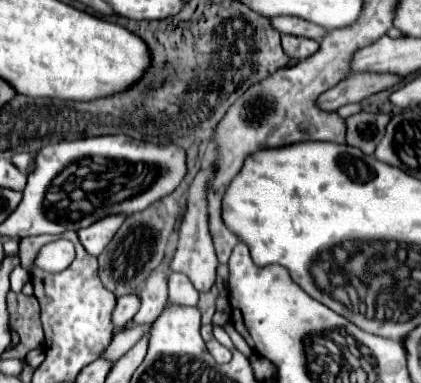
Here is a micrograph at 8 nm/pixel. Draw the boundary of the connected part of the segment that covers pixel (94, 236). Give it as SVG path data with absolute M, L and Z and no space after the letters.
M120 215L120 217L104 217L104 221L96 221L96 225L80 229L78 237L80 237L84 249L90 255L98 257L104 251L104 247L108 245L108 241L114 237L118 227L124 223L124 219L126 219L124 215Z

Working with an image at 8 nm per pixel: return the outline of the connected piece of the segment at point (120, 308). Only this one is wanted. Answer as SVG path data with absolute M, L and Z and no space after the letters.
M124 295L124 297L118 297L118 303L116 303L116 309L114 309L114 325L116 329L122 329L124 323L128 323L136 313L138 313L138 307L140 307L140 297L138 295Z

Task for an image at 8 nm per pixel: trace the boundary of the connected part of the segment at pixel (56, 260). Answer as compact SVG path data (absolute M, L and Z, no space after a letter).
M60 239L60 241L48 243L42 247L42 251L36 257L36 265L44 271L60 273L62 269L66 269L74 261L74 257L76 257L76 251L74 251L72 241Z

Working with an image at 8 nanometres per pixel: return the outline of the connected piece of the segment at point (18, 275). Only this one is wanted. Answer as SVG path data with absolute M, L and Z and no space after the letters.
M16 265L12 269L12 273L10 273L10 287L12 287L12 291L20 293L26 281L28 281L28 271L24 271L20 265Z

